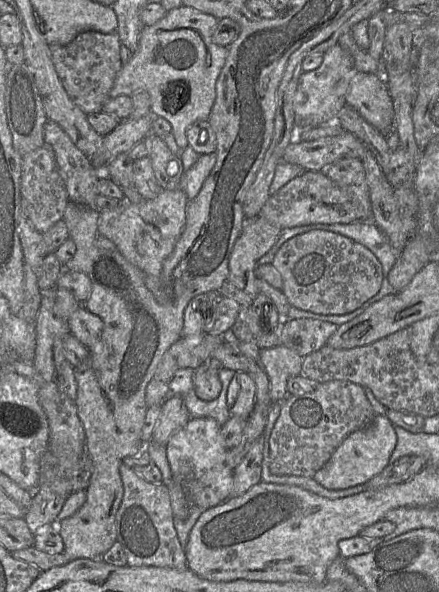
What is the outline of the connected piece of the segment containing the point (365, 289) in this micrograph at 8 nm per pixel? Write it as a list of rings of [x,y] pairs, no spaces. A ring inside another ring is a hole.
[[[311,230],[287,240],[271,263],[283,280],[282,292],[291,306],[317,314],[342,315],[362,306],[378,293],[383,269],[364,245],[336,232]]]

